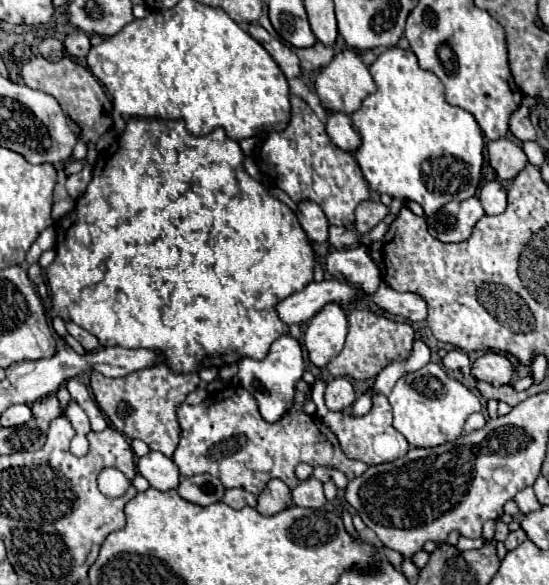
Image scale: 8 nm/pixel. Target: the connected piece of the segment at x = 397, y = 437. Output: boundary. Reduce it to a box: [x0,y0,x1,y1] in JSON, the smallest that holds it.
[312,380,408,466]

